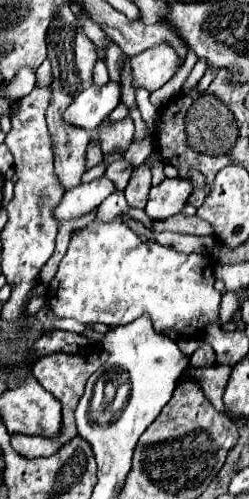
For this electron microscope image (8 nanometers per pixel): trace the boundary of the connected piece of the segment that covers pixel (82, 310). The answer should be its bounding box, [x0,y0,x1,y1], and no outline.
[49,218,221,336]

